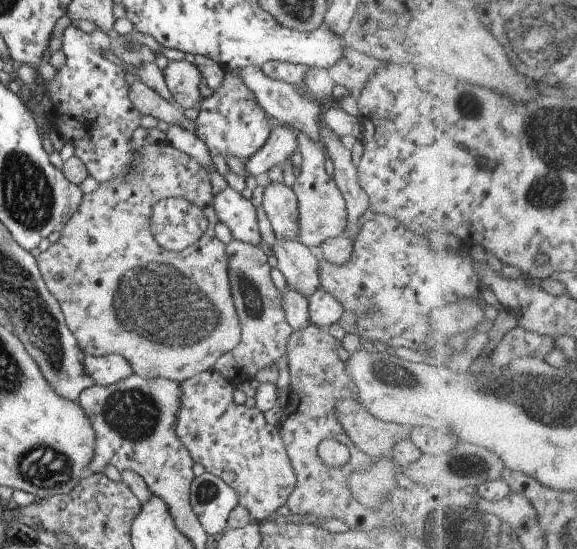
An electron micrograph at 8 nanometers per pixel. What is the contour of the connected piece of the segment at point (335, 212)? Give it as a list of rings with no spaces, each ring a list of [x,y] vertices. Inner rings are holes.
[[[265,115],[267,121],[271,121],[273,127],[284,127],[294,134],[296,151],[301,154],[301,166],[299,175],[294,178],[290,186],[296,198],[298,233],[296,239],[305,248],[321,246],[328,238],[335,238],[344,235],[346,227],[346,209],[341,193],[337,190],[334,180],[327,175],[325,167],[328,165],[325,152],[319,144],[307,138],[302,131],[292,128],[290,125],[277,122],[269,115]]]

